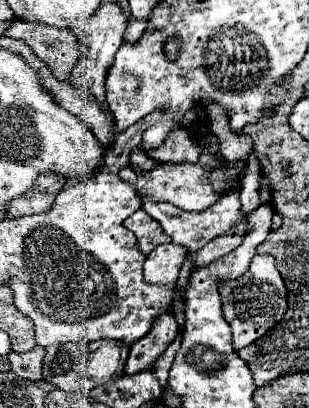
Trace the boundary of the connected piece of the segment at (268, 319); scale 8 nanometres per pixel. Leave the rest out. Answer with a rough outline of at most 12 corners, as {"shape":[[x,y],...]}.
{"shape":[[254,255],[222,283],[236,351],[270,331],[288,307],[272,255]]}

